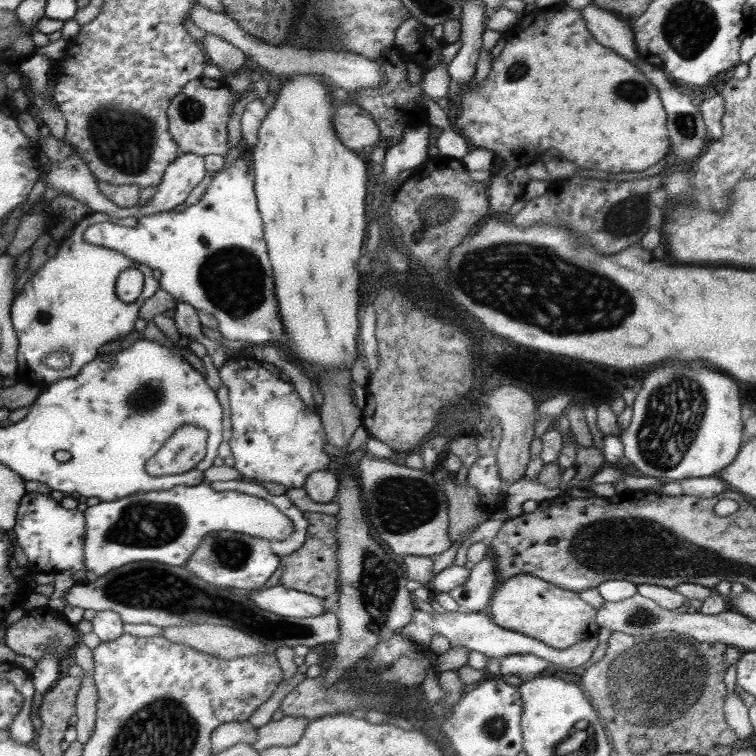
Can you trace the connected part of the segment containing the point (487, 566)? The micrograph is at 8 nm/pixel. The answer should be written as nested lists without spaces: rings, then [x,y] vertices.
[[[487,553],[484,560],[475,563],[469,571],[470,574],[465,583],[452,589],[449,595],[466,612],[487,611],[491,602],[490,590],[494,588],[496,582],[501,581],[495,570],[491,553]]]

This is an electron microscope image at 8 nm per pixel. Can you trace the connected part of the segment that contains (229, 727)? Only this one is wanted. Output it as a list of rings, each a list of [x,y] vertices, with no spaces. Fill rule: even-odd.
[[[248,721],[223,722],[211,734],[211,752],[217,755],[229,746],[238,743],[254,744],[257,739],[257,728]]]

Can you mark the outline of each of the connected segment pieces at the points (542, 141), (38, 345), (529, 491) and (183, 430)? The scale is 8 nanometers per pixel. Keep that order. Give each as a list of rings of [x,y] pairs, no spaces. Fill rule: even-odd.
[[[564,5],[551,8],[544,7],[542,9],[534,8],[533,11],[526,12],[520,22],[508,29],[505,36],[507,38],[506,44],[500,54],[492,59],[490,73],[486,76],[482,85],[480,87],[470,87],[460,94],[459,113],[455,116],[452,124],[454,128],[459,128],[463,136],[468,138],[476,148],[491,151],[497,158],[491,180],[487,183],[488,187],[486,188],[486,195],[494,212],[508,215],[512,205],[522,198],[525,189],[525,184],[522,184],[514,177],[514,171],[540,160],[540,154],[548,148],[560,150],[562,156],[572,160],[576,166],[592,168],[592,170],[606,170],[606,172],[612,172],[612,174],[616,174],[616,172],[642,172],[667,156],[667,152],[671,147],[666,126],[667,112],[663,107],[658,89],[647,76],[644,76],[634,66],[635,63],[630,64],[629,60],[618,56],[614,50],[598,44],[598,41],[588,30],[581,10],[571,9]]]
[[[90,213],[74,226],[68,239],[62,241],[55,257],[51,257],[42,268],[35,270],[34,276],[14,297],[11,321],[19,342],[17,381],[36,382],[47,386],[58,379],[76,376],[80,368],[98,354],[100,346],[123,340],[135,330],[140,306],[161,287],[149,266],[126,258],[119,251],[94,246],[83,239],[86,227],[100,222],[133,227],[138,220],[135,217],[116,219],[103,213]],[[127,268],[140,270],[145,281],[141,295],[130,303],[122,302],[115,292],[118,276]],[[59,350],[71,356],[71,365],[60,370],[48,368],[43,363],[44,357]]]
[[[524,476],[510,484],[503,501],[503,509],[507,510],[509,518],[516,518],[523,513],[522,504],[526,500],[536,500],[539,503],[560,496],[562,493],[564,491],[560,488],[546,488],[538,480],[528,480]]]
[[[183,425],[146,461],[146,472],[152,476],[189,472],[207,453],[208,437],[196,425]]]

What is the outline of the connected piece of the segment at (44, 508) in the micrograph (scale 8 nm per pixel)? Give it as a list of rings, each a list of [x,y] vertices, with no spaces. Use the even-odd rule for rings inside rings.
[[[36,492],[26,493],[19,502],[16,515],[16,524],[13,528],[15,535],[14,543],[19,544],[20,548],[28,557],[27,572],[49,572],[58,573],[63,570],[69,570],[76,583],[86,581],[86,572],[84,566],[84,539],[85,539],[85,518],[83,512],[79,509],[66,509],[60,505],[60,501],[53,499],[50,494],[41,494]]]

